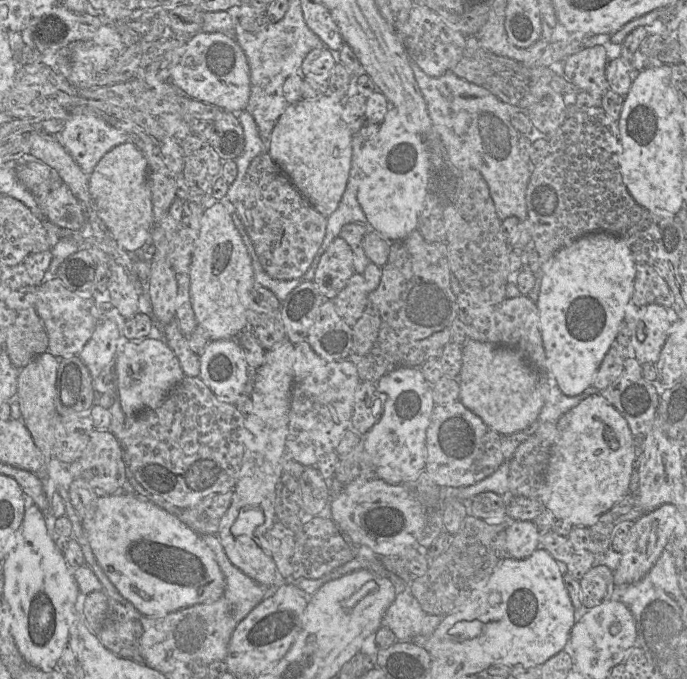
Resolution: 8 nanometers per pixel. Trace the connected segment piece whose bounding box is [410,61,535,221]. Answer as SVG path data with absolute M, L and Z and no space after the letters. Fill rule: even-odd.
M410 61L410 65L440 138L444 159L440 169L455 167L463 171L478 170L489 187L499 219L516 216L520 221L526 220L526 190L535 166L523 160L520 133L511 123L512 114L522 110L502 102L486 87L463 80L452 72L431 77L415 62Z

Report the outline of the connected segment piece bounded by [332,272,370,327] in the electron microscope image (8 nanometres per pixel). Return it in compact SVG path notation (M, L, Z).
M354 273L342 291L332 300L337 313L353 327L362 316L368 298L363 274Z

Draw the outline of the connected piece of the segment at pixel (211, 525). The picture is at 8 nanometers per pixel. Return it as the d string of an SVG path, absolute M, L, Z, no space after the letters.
M234 489L213 494L198 504L181 509L178 518L200 536L217 535L220 521L231 505Z

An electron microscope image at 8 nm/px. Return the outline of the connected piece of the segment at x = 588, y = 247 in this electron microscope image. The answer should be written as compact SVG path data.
M593 232L591 234L584 235L559 249L550 260L542 264L541 271L542 280L536 305L539 312L540 331L546 356L546 373L564 395L577 396L592 386L594 377L600 364L602 363L609 349L615 343L618 332L624 322L626 307L631 301L634 292L636 262L629 247L622 238L607 232Z

